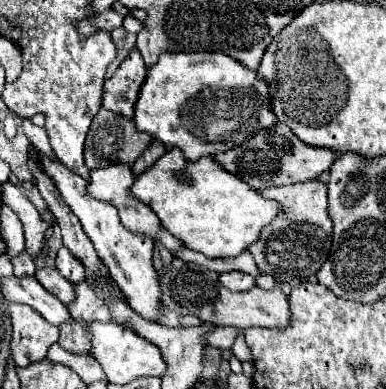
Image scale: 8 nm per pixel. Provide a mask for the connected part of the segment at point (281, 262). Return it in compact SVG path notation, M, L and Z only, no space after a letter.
M317 179L309 183L293 183L285 187L263 189L261 195L267 199L275 199L283 205L283 211L275 217L273 225L269 225L269 229L263 229L261 241L249 247L261 273L277 277L277 281L281 283L305 279L317 273L327 259L333 243L333 221L327 211L327 183Z

